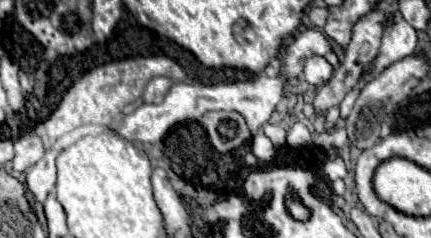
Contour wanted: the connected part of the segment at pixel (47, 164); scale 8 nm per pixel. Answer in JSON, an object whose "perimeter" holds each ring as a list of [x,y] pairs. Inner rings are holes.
{"perimeter":[[[47,150],[45,156],[27,170],[27,188],[39,202],[45,202],[49,190],[55,188],[55,178],[57,178],[55,158],[57,150]]]}

